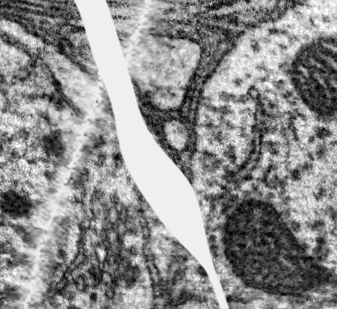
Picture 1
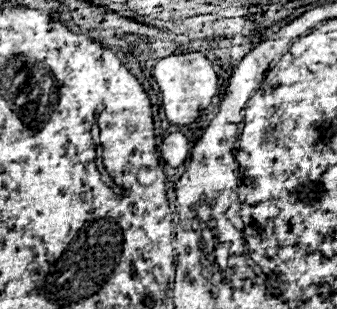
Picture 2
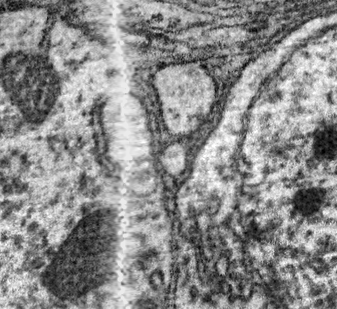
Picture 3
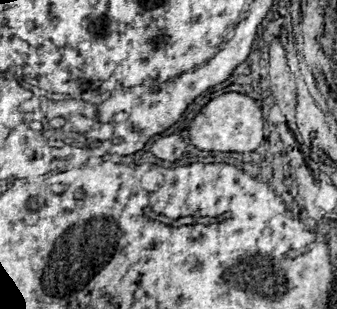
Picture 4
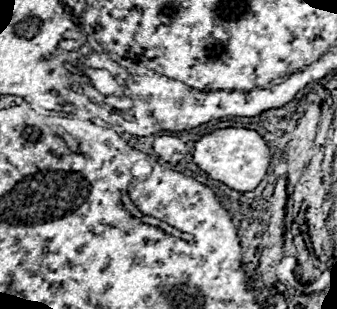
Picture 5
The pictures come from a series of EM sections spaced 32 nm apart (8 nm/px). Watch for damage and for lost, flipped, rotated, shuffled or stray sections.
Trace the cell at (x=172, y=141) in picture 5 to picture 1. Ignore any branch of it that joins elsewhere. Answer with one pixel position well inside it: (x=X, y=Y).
(x=176, y=133)

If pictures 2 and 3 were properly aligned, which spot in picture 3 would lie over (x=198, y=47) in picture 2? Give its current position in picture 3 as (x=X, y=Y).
(x=198, y=55)

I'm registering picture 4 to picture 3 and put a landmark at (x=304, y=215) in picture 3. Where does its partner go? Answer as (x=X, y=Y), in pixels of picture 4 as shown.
(x=88, y=32)

